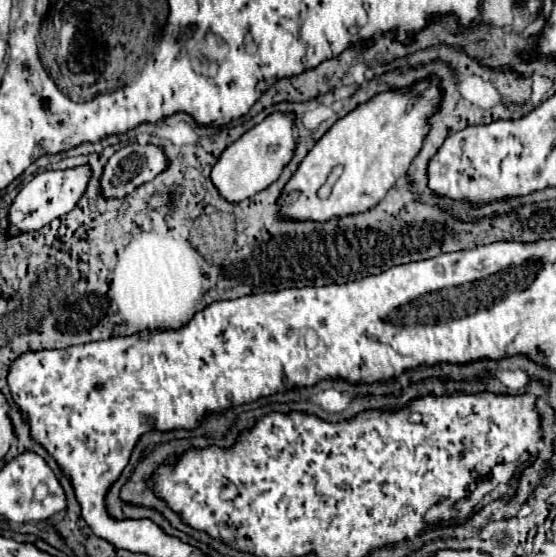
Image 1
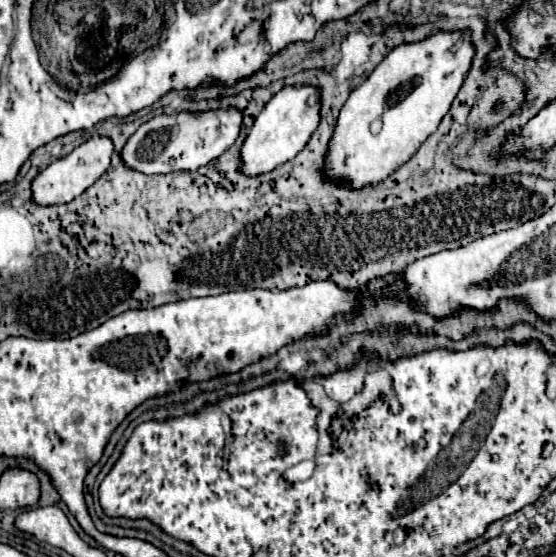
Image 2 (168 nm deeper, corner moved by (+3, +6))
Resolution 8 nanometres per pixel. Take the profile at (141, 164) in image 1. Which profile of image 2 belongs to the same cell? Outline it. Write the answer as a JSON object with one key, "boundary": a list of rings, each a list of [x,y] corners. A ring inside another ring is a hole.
{"boundary":[[[234,109],[208,111],[192,115],[188,111],[176,115],[158,115],[138,127],[120,151],[122,161],[128,169],[140,173],[172,173],[172,171],[196,171],[222,155],[240,133],[242,115]]]}

